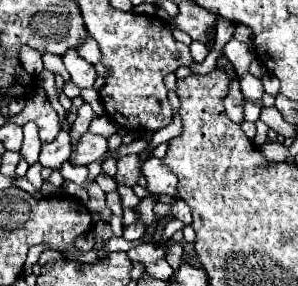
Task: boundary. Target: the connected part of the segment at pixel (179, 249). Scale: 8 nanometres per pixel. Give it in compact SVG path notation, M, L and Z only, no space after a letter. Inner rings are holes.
M180 242L172 244L170 248L166 248L166 262L176 270L182 262L182 254L184 254L184 246Z

